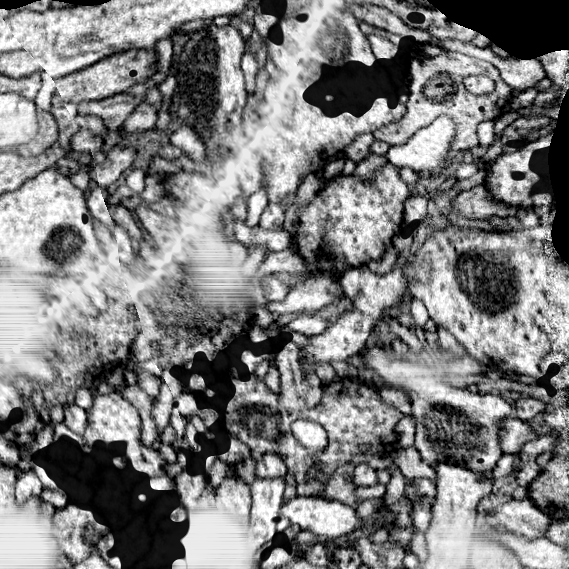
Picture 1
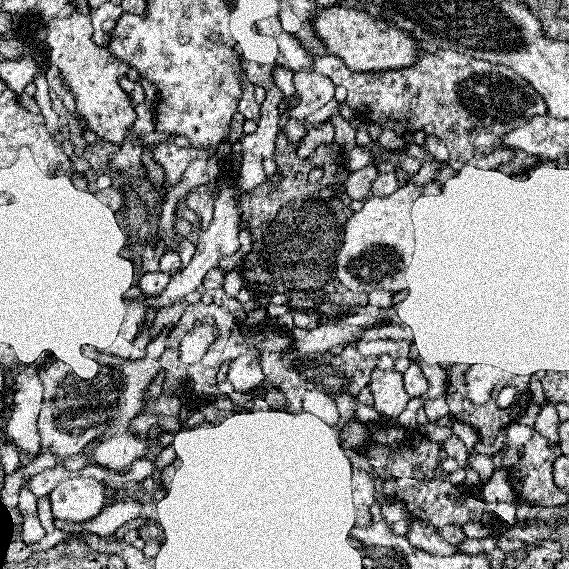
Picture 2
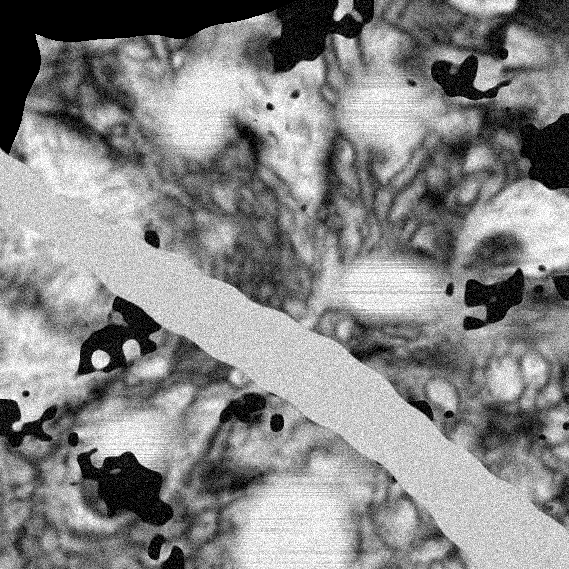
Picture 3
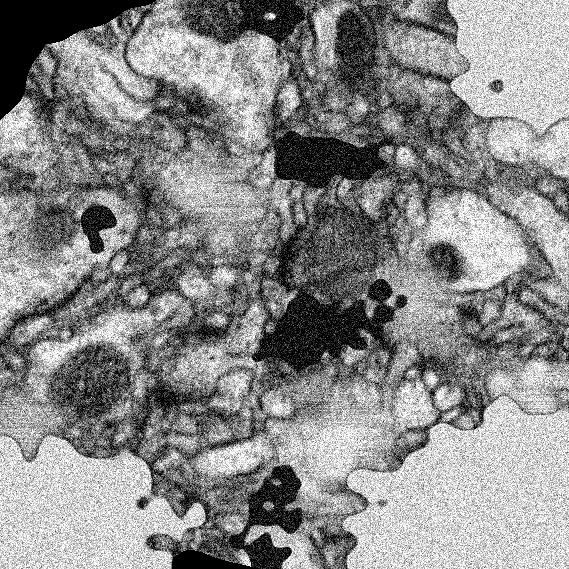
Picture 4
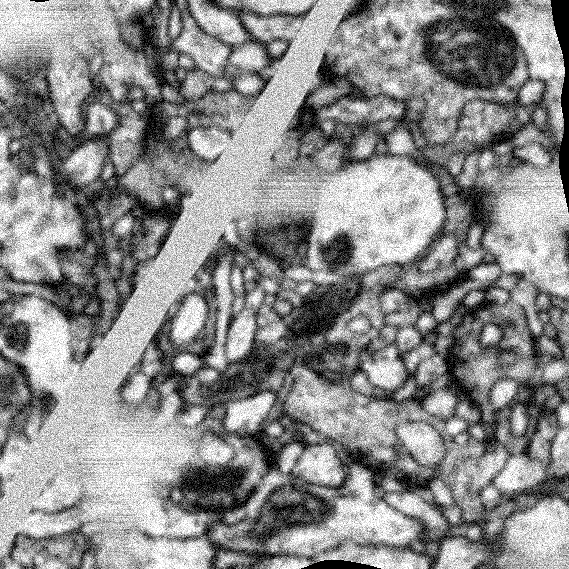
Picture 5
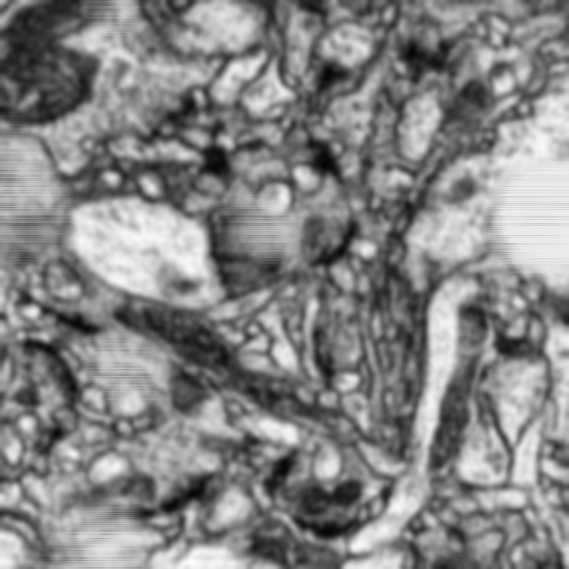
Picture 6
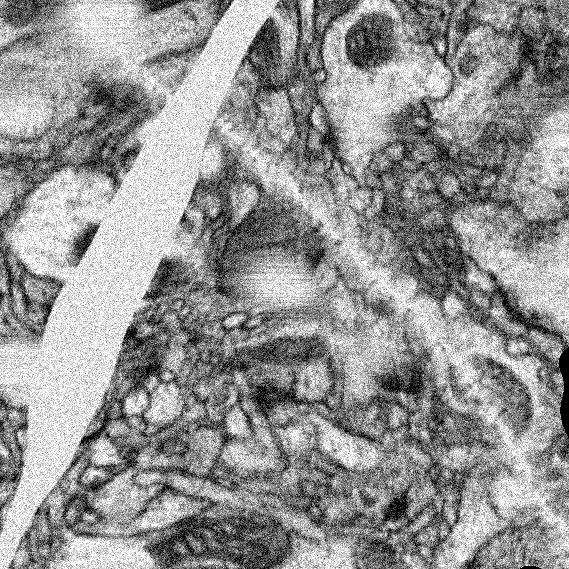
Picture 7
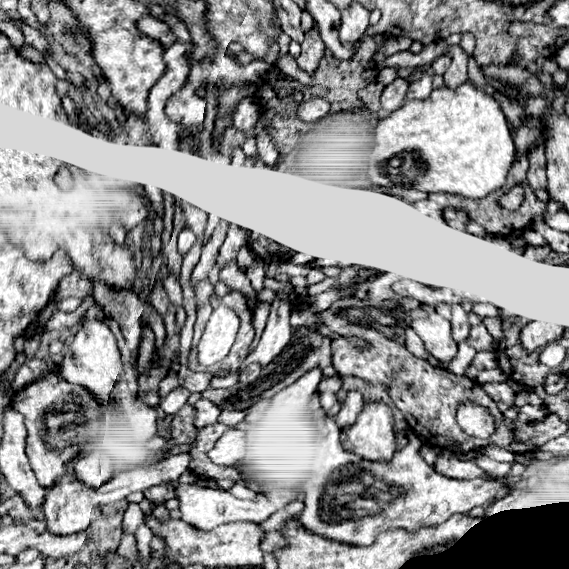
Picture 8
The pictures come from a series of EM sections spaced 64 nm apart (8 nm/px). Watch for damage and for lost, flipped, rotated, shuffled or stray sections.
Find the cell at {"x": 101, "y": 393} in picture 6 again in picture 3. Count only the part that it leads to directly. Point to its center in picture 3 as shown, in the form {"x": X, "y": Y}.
{"x": 553, "y": 394}

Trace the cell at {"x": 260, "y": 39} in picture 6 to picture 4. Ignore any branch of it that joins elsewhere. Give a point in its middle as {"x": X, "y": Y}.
{"x": 426, "y": 51}

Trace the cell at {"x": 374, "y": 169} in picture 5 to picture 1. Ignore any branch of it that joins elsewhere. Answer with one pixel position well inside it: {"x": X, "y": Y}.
{"x": 44, "y": 225}

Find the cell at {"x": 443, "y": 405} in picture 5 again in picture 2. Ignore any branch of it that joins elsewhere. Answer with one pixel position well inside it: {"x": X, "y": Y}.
{"x": 456, "y": 448}

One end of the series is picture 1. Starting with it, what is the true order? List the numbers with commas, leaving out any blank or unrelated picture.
1, 4, 7, 3, 2, 8, 5, 6

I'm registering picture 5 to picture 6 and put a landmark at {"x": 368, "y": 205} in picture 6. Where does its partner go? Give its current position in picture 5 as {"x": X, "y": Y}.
{"x": 117, "y": 180}

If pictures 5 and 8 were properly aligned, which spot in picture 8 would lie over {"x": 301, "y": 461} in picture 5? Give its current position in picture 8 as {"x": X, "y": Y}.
{"x": 359, "y": 434}

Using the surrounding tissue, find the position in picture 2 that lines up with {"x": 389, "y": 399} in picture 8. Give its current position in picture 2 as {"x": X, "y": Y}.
{"x": 375, "y": 478}

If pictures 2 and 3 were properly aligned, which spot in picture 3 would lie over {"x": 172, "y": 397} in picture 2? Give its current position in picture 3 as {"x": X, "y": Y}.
{"x": 214, "y": 475}

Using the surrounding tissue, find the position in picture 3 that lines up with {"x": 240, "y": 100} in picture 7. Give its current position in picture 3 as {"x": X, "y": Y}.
{"x": 443, "y": 129}

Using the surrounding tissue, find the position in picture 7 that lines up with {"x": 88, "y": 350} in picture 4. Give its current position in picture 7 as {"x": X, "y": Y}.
{"x": 489, "y": 364}

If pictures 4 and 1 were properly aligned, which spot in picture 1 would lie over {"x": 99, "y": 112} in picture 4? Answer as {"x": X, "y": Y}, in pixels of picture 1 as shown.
{"x": 433, "y": 160}

